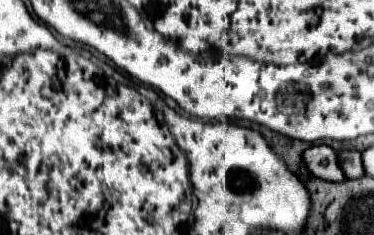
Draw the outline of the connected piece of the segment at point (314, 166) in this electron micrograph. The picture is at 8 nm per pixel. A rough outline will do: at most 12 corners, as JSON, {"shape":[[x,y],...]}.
{"shape":[[330,146],[304,152],[308,170],[324,180],[346,178]]}

